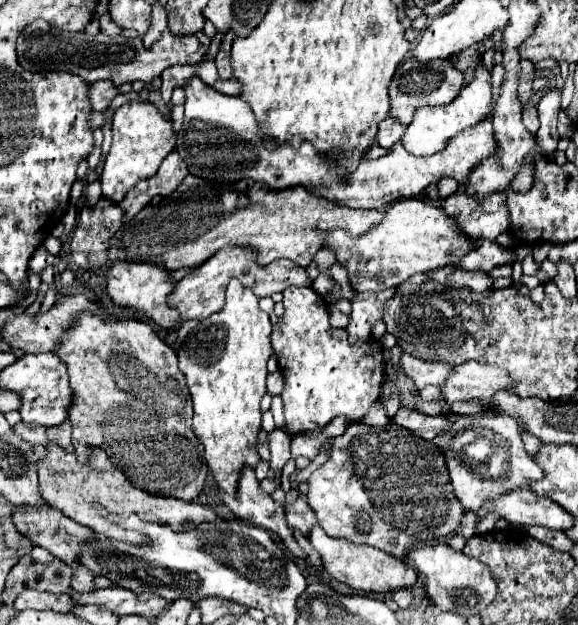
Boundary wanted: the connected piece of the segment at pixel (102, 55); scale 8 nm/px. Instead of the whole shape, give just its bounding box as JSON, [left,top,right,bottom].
[16,19,206,85]

